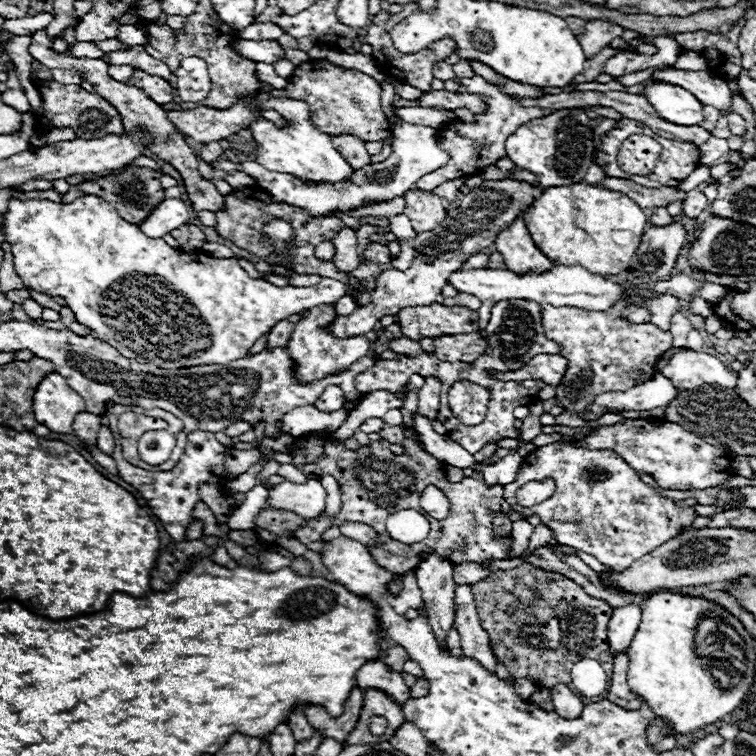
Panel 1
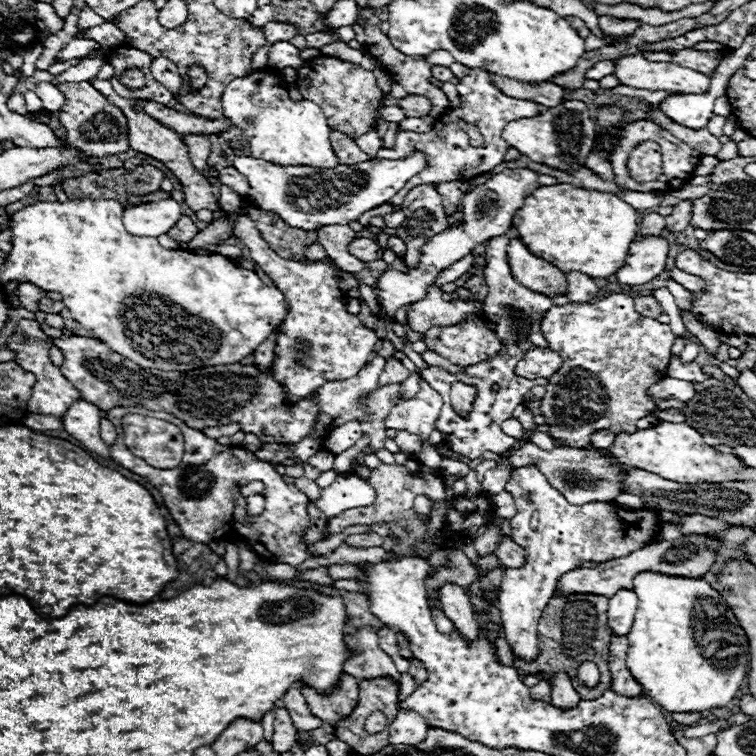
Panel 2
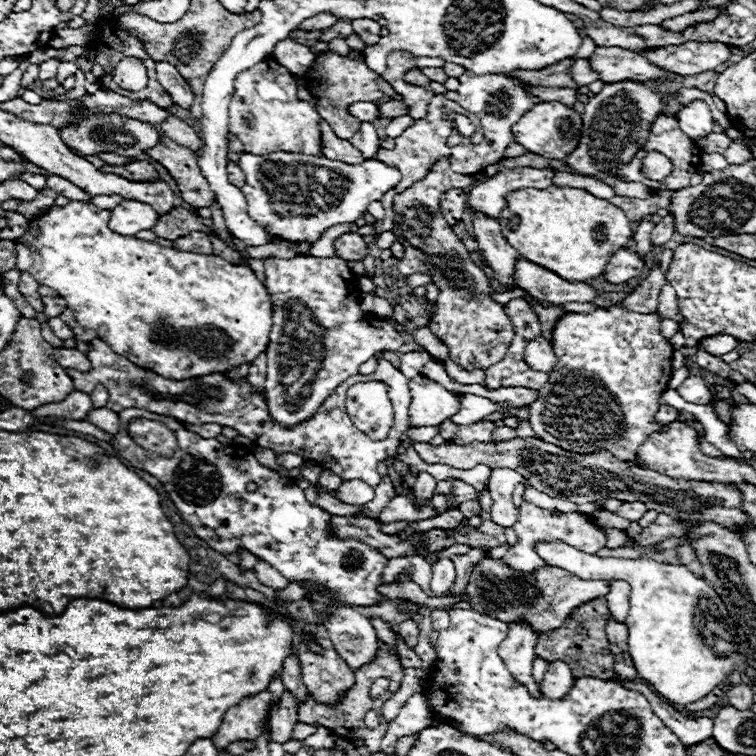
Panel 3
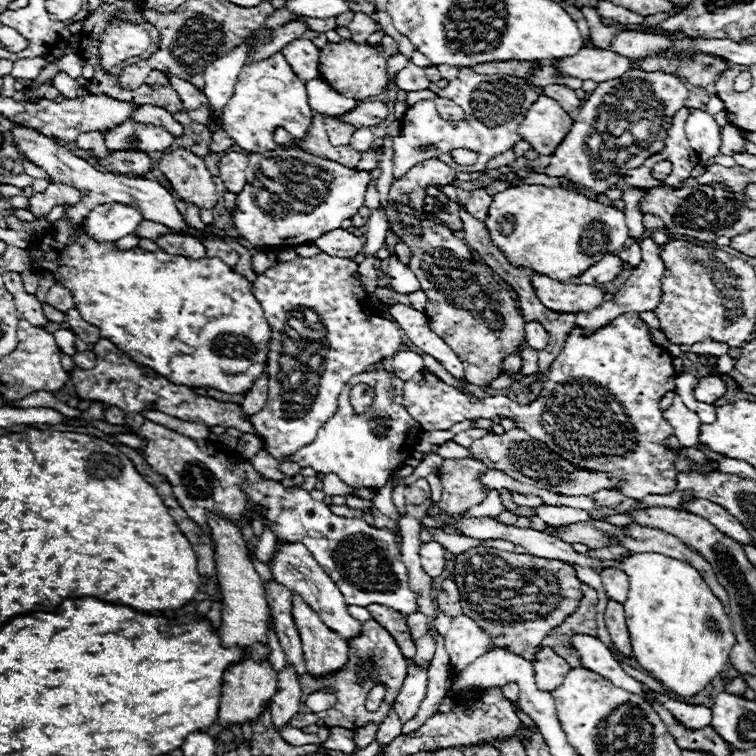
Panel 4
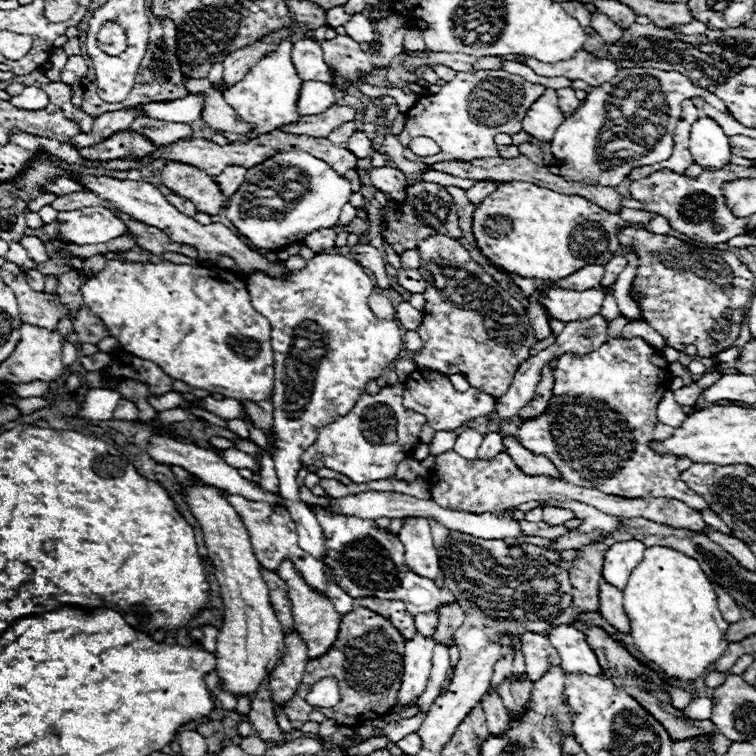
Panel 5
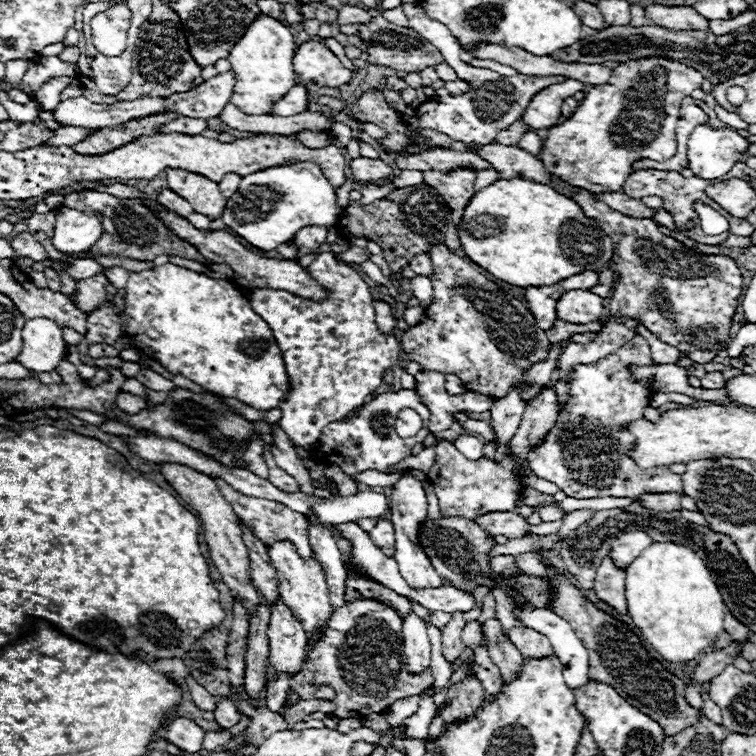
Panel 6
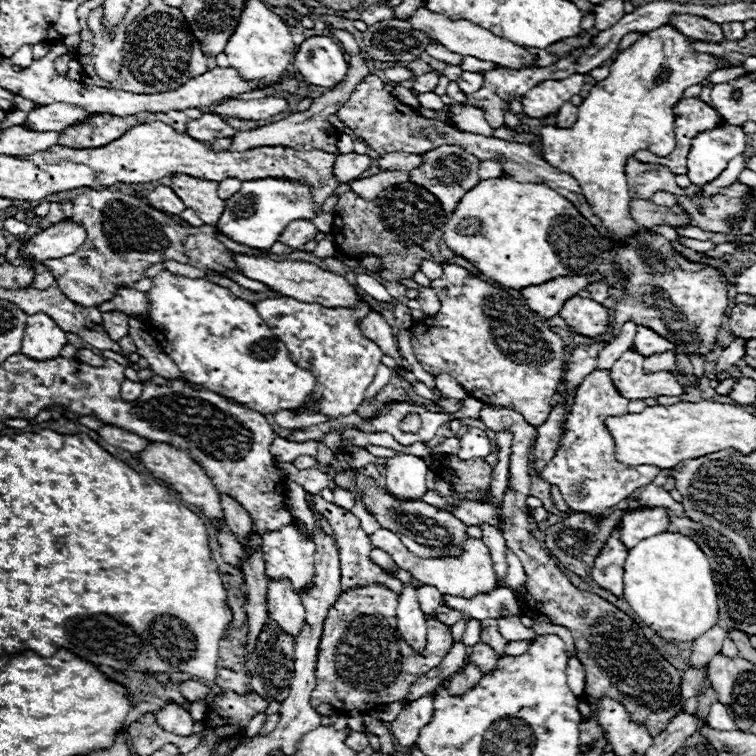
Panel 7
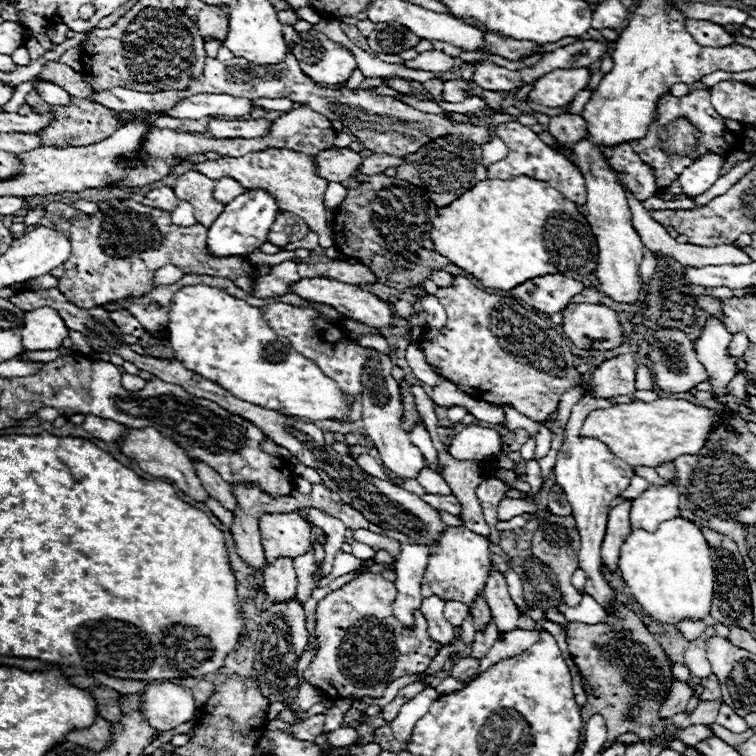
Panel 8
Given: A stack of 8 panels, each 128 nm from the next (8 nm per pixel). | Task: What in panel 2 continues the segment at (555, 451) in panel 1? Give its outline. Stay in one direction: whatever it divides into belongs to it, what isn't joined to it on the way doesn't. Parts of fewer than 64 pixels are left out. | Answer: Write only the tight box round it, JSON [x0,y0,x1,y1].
[498,468,658,660]

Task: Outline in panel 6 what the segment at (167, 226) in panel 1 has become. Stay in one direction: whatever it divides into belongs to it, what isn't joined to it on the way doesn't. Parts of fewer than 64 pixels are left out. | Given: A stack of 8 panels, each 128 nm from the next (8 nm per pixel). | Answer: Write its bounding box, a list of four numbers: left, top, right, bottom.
[52,208,102,254]

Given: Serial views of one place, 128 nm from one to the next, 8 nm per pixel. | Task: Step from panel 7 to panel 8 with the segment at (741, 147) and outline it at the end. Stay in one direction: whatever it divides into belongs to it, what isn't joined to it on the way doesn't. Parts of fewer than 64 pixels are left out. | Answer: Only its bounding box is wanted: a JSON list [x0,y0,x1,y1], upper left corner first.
[678,154,728,200]

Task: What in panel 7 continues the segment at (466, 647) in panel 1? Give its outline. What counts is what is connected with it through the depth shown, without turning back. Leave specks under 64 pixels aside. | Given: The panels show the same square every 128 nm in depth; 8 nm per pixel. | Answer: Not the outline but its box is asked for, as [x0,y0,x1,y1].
[386,454,444,616]

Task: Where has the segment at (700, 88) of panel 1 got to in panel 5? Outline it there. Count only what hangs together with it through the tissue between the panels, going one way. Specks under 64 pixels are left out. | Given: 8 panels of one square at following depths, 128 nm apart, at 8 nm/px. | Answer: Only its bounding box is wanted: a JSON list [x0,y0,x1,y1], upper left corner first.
[520,50,618,86]

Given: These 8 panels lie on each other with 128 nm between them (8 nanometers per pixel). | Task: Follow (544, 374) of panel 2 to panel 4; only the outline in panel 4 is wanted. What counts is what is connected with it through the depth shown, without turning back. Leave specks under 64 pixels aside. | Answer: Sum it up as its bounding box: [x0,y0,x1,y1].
[524,322,548,350]

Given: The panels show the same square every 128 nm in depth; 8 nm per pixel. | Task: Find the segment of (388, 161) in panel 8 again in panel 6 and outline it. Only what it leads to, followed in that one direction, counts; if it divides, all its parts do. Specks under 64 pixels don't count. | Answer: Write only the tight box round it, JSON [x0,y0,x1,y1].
[394,148,492,172]

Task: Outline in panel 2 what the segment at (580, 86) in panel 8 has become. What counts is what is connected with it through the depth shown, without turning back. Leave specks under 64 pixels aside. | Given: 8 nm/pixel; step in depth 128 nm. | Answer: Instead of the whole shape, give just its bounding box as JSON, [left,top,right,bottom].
[504,100,594,170]

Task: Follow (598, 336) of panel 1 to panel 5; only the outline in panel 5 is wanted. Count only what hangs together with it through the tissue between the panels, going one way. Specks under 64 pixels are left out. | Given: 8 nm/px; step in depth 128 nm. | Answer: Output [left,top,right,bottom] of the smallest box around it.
[404,338,708,508]

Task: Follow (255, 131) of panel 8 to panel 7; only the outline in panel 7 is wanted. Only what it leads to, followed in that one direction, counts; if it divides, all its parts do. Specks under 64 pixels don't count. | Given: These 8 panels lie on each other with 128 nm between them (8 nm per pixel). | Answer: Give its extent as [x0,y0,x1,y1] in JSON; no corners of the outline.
[186,114,238,142]

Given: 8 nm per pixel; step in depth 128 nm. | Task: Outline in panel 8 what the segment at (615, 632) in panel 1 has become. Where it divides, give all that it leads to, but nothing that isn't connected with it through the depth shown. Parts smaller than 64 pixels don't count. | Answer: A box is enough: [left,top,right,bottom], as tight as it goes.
[630,480,680,530]

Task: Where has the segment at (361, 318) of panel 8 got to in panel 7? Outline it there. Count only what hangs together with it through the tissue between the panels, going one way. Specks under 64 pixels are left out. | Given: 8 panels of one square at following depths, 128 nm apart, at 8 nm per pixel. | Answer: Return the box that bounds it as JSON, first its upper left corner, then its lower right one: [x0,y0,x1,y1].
[234,256,360,308]

